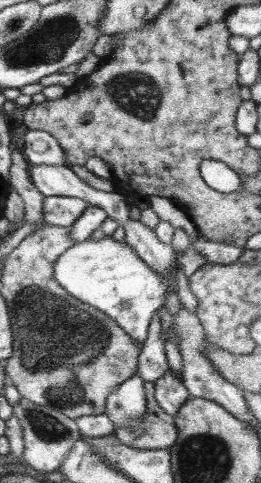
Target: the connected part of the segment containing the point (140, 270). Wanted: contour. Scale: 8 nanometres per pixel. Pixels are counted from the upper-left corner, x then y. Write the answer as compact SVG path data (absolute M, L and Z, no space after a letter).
M105 236L100 241L93 241L89 238L81 243L72 245L70 249L64 251L56 262L54 262L54 280L62 286L72 297L88 303L95 307L98 311L105 313L108 317L116 320L116 323L139 345L144 345L149 323L152 321L154 314L163 307L166 297L170 291L177 289L176 273L180 266L176 263L175 271L171 271L169 275L161 275L138 257L138 254L126 244L126 241L116 242L116 239Z

